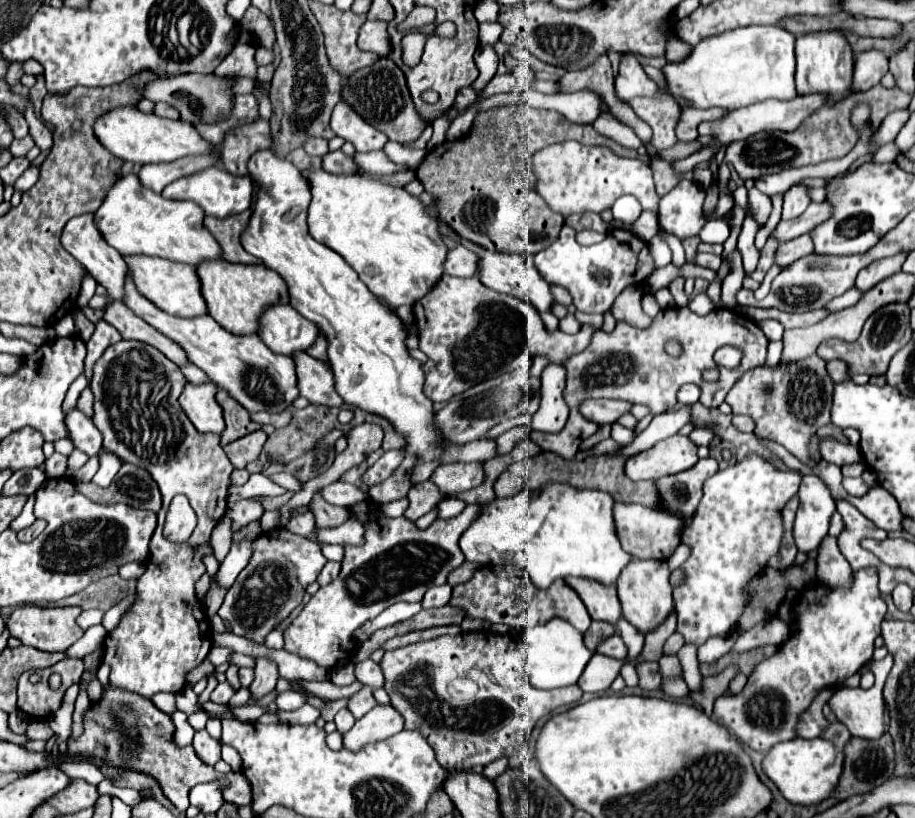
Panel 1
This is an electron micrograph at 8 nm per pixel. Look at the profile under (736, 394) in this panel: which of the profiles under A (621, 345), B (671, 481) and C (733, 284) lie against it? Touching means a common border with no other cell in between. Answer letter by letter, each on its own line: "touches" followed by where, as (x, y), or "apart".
A: touches (738, 377)
B: apart
C: apart

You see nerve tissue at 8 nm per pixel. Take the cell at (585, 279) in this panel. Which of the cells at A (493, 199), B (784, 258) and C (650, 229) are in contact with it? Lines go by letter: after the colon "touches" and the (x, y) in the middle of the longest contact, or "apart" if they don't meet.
A: touches (552, 241)
B: apart
C: touches (638, 236)

